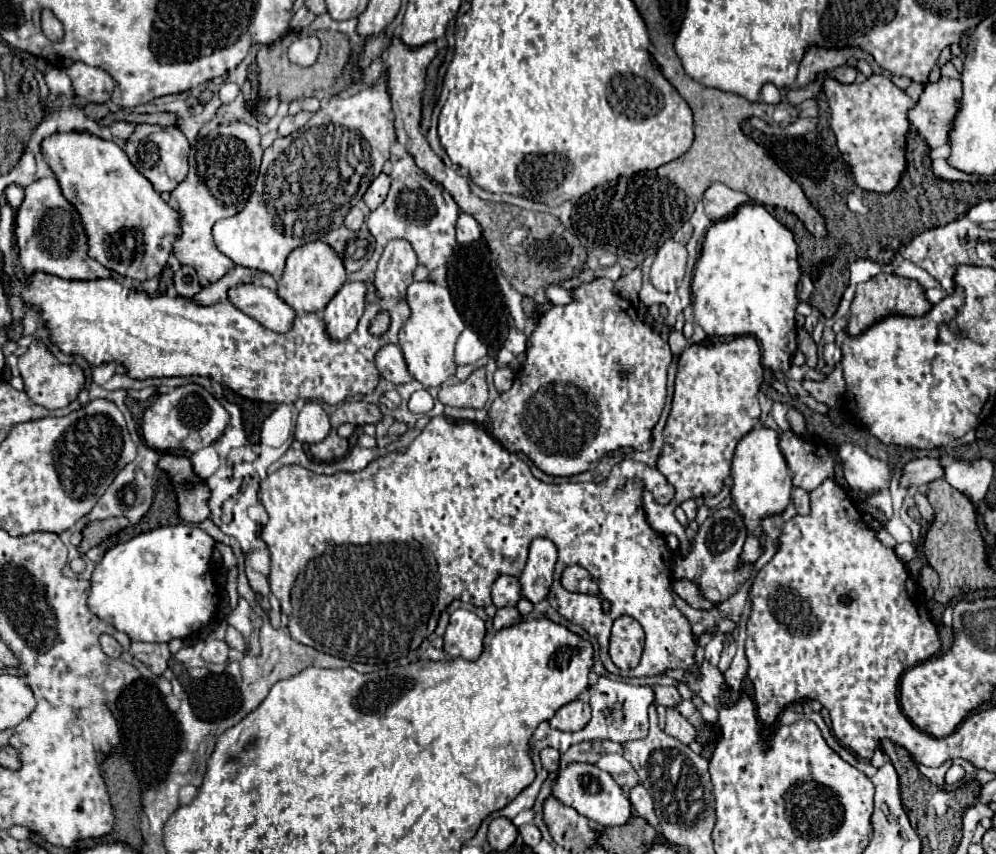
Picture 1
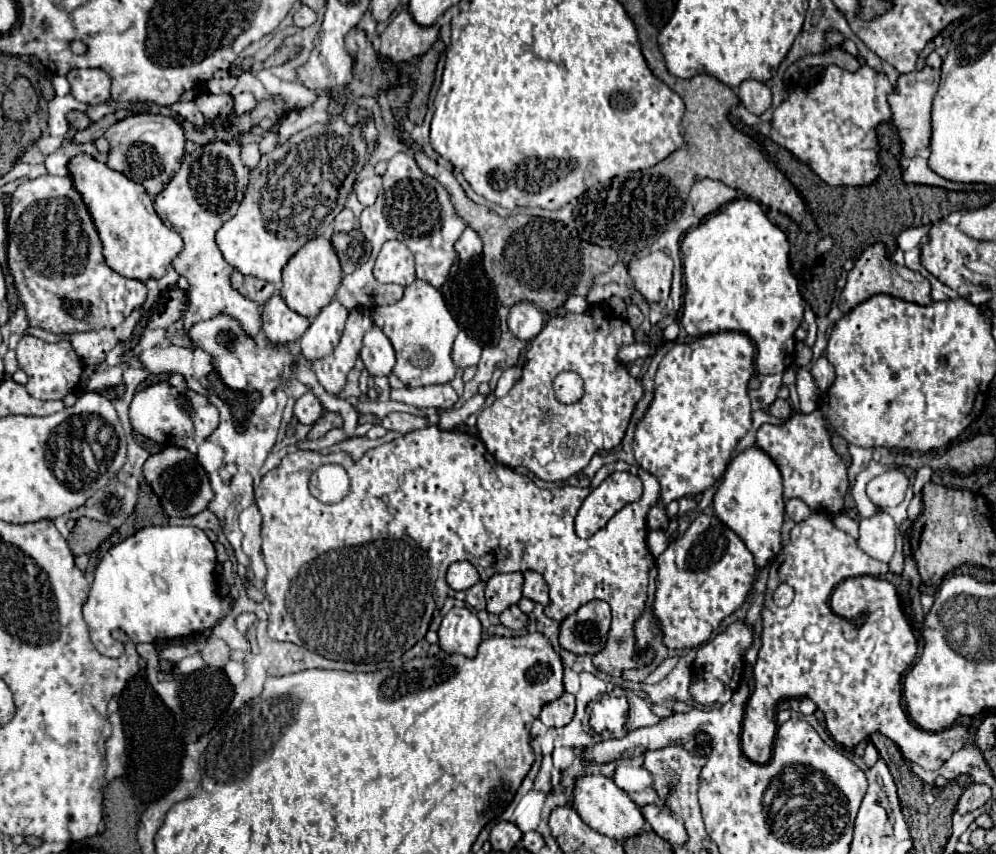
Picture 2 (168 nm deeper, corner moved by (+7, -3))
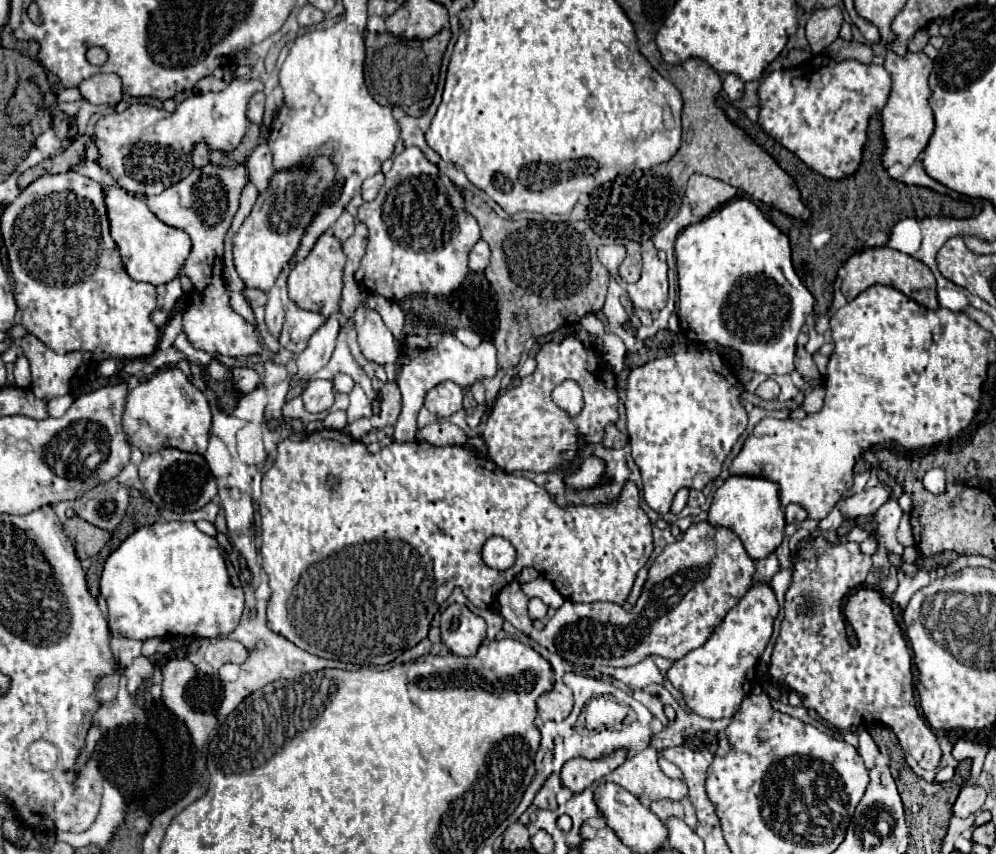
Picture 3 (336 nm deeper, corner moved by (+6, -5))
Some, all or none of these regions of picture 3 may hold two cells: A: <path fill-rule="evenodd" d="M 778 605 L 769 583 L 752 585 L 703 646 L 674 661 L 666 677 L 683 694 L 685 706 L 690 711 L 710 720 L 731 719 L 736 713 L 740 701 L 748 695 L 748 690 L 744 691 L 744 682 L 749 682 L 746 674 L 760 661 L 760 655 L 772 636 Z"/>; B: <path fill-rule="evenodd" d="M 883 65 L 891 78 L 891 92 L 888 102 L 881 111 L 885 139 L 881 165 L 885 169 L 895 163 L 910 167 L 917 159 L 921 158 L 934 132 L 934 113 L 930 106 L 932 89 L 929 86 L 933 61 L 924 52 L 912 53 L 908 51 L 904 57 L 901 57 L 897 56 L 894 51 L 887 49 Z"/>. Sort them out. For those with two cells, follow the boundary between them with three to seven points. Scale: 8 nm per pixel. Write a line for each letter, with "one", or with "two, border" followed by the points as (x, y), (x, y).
A: one
B: one

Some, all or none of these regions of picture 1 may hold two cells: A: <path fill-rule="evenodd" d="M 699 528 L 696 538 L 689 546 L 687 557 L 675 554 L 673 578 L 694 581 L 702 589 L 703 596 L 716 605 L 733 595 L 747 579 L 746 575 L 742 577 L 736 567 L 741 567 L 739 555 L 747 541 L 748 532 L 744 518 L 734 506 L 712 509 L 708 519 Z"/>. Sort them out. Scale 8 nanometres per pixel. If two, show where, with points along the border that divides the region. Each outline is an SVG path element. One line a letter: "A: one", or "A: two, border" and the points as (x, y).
A: one

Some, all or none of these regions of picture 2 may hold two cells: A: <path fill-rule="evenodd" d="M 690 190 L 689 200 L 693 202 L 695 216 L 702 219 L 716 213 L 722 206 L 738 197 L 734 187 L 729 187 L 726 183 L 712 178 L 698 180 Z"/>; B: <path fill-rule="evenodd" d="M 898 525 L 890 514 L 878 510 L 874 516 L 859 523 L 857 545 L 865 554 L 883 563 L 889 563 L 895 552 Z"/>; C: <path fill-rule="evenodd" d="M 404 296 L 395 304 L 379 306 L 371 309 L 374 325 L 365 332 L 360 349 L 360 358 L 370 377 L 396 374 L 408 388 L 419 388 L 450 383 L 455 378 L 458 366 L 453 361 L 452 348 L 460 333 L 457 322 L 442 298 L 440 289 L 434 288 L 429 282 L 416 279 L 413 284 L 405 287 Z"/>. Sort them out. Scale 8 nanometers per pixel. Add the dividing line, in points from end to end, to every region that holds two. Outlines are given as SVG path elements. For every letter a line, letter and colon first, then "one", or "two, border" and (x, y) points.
A: one
B: one
C: two, border (374, 325), (377, 325), (382, 330), (395, 352), (392, 372)

